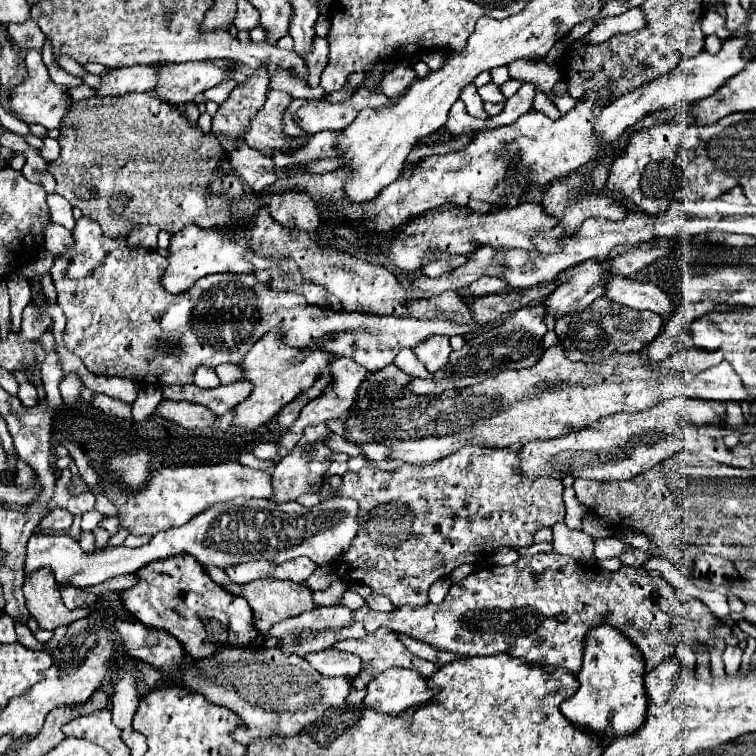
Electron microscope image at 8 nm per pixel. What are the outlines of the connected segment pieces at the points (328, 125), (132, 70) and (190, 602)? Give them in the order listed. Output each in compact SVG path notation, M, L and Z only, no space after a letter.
M359 88L349 100L343 100L339 104L331 104L325 98L307 100L295 112L295 120L307 136L315 136L317 132L325 130L339 132L349 126L349 122L353 122L363 108L381 108L385 104L389 104L389 98L379 90Z
M125 66L101 74L97 96L123 96L131 92L153 92L157 84L155 66Z
M177 554L175 558L165 558L165 560L157 560L149 566L143 566L139 572L135 572L135 576L139 578L139 582L121 592L121 604L123 608L127 608L139 622L143 622L149 628L161 628L171 632L187 650L189 656L193 658L207 658L211 656L219 646L239 646L245 648L249 642L255 642L253 648L261 648L263 636L253 628L253 614L251 608L247 604L245 598L229 594L225 588L221 588L219 584L215 584L203 570L203 566L199 562L195 562L195 558L189 558L189 554Z

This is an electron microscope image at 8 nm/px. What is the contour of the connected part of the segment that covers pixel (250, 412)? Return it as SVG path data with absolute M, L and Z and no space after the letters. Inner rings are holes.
M271 330L269 334L259 338L257 344L253 344L249 354L239 364L243 370L243 378L253 384L253 390L251 390L249 398L245 398L245 402L239 402L237 408L233 408L235 418L233 418L231 426L245 430L245 432L253 432L255 428L271 422L285 404L293 402L301 392L305 392L307 388L313 386L315 378L327 368L327 364L331 360L329 352L317 350L317 352L309 352L303 362L293 364L291 358L297 354L299 354L297 348L289 348L279 340L277 330Z

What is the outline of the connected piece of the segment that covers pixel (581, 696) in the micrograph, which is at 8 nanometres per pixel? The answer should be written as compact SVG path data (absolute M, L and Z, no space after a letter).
M597 626L585 634L583 664L577 674L579 690L561 702L561 712L577 726L599 734L605 744L617 736L633 734L645 722L647 696L643 688L645 662L643 654L613 626Z

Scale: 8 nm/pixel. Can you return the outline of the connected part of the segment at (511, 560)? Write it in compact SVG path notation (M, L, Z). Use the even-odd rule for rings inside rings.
M501 548L495 552L495 564L515 564L519 560L517 550L509 550L509 548Z

